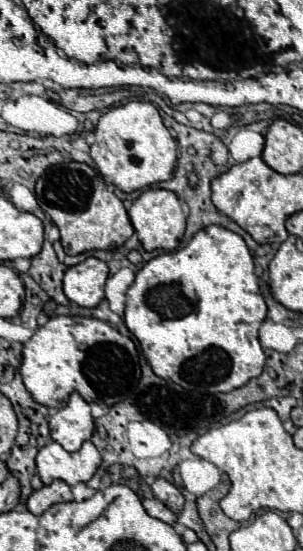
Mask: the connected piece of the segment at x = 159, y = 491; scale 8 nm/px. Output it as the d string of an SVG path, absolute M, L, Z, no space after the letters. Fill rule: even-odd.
M155 478L155 482L151 484L151 490L153 490L153 496L157 500L165 502L171 510L175 510L175 512L181 512L183 510L185 498L183 498L181 490L175 484L167 482L165 478Z

